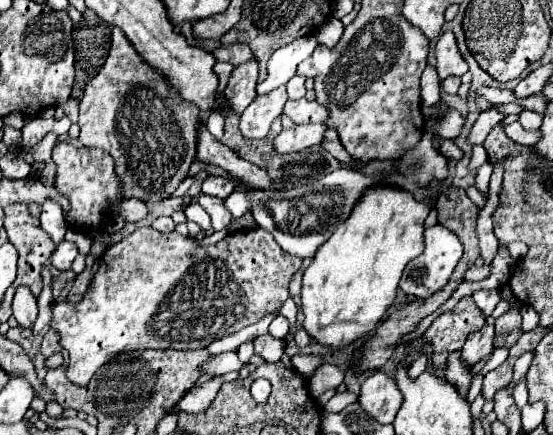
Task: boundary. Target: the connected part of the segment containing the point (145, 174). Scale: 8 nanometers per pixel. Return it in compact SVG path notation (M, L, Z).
M111 26L111 50L101 68L101 72L87 84L85 94L81 98L79 110L79 142L87 148L101 148L109 152L115 160L115 170L121 176L125 198L137 198L143 202L157 202L161 198L169 198L175 188L185 180L189 166L195 162L195 142L197 142L197 124L199 124L199 108L183 102L165 82L165 78L147 66L135 48L125 38L125 34Z

